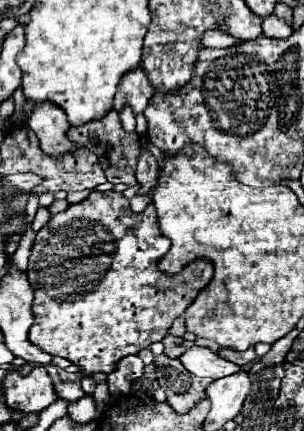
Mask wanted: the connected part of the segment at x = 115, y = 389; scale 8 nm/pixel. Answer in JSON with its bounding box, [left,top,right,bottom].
[108,356,144,396]

